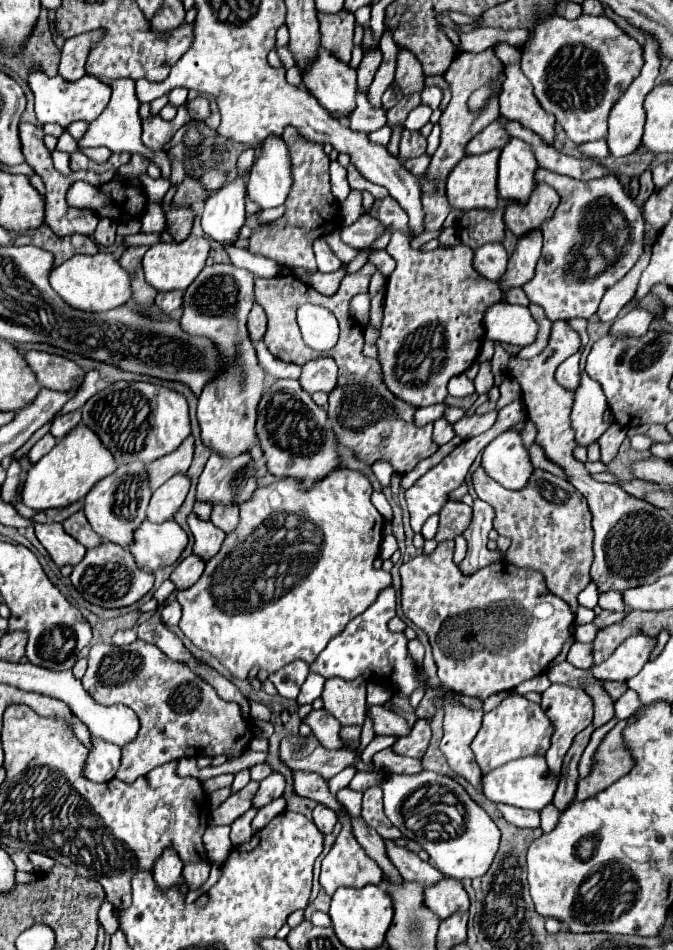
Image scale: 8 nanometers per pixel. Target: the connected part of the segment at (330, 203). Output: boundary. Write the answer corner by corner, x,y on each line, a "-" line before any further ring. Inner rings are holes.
290,126
284,130
284,136
282,136
282,140
288,146
290,160
292,160
292,188
286,200
286,214
278,218
276,222
272,222
270,226
268,224
260,226
254,232
254,236
250,238
248,250
254,254
272,258
282,266
290,266
290,268
300,266
306,272
314,274
316,258
312,252
312,240
320,238
322,234
336,228
336,224
340,224
340,216
338,216
340,204
336,202
336,198
330,192
330,174
328,174
330,160
324,154
322,146
308,142
296,134
298,132

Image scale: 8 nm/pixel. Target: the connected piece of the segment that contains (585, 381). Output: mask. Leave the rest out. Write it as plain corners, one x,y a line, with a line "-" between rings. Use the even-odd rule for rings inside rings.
582,372
580,386
576,388
576,400
572,410
572,428
576,432
578,446
590,446
598,442
598,438
612,426
612,422
604,422
606,396
596,380
590,380
586,372

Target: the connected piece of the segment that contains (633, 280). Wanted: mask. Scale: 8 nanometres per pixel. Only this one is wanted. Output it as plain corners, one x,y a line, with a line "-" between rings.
650,248
644,250
644,256
636,262
636,266
624,276
624,280
620,280
618,284
614,284
612,288
608,288
608,292
604,294
602,302
600,302
600,308
598,308
598,318
602,322
612,322
618,312
632,300
632,296
636,294
636,288
638,288
638,280
640,280
640,274
644,272
644,268
648,266
648,258
650,258

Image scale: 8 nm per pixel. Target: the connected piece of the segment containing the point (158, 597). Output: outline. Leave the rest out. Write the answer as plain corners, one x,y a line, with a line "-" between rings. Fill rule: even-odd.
166,580
156,592
154,592
154,600
158,602
158,610
164,608
164,602
168,600
168,596
174,592
174,584
170,580

